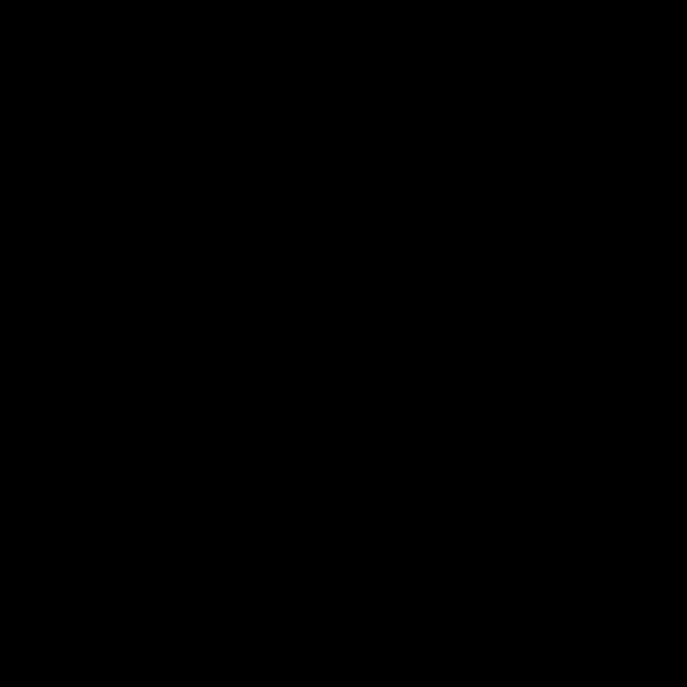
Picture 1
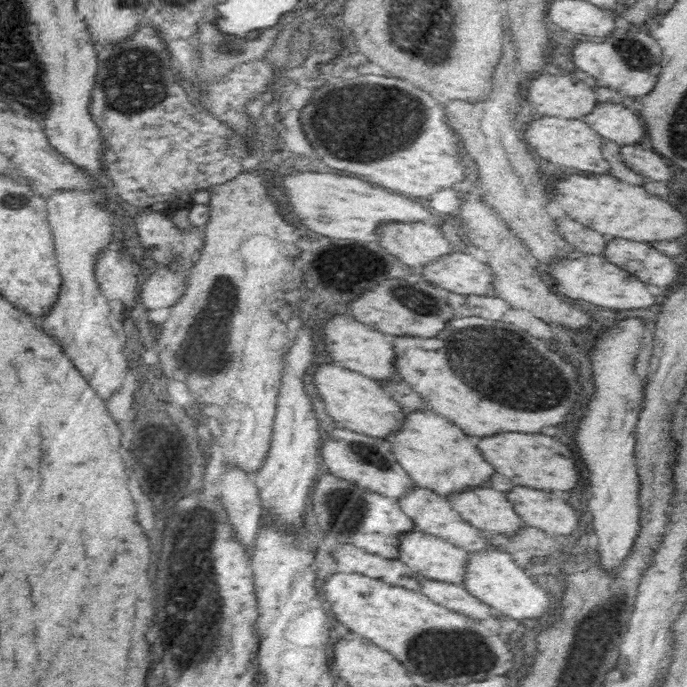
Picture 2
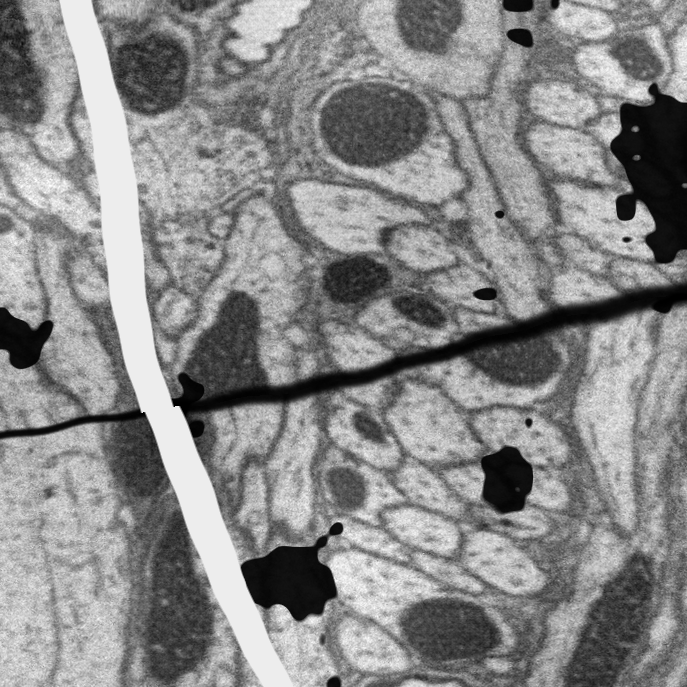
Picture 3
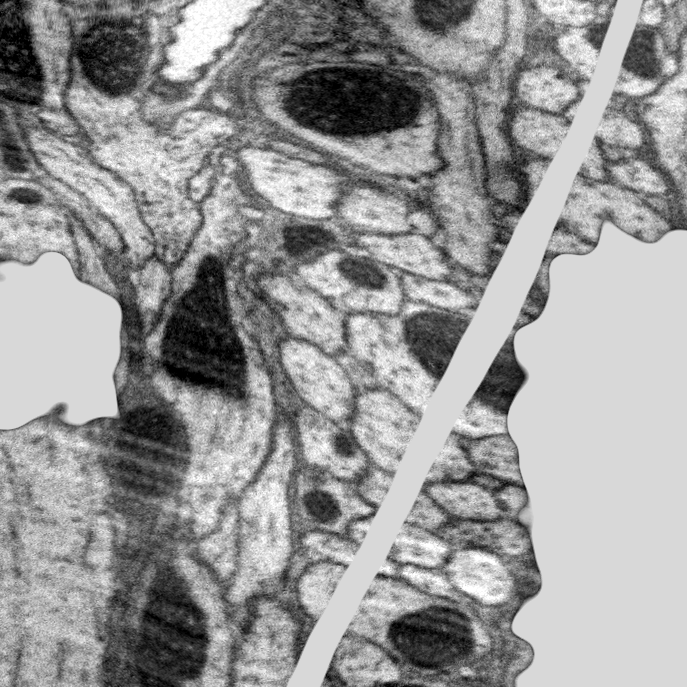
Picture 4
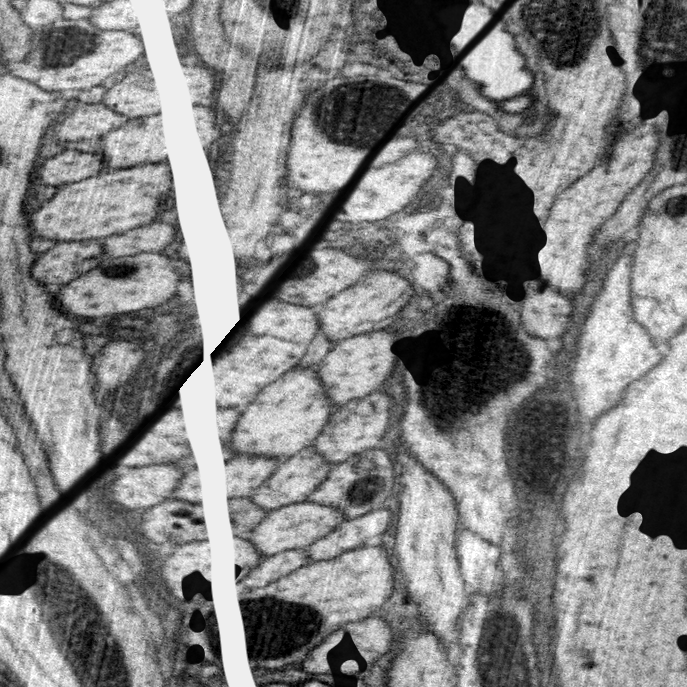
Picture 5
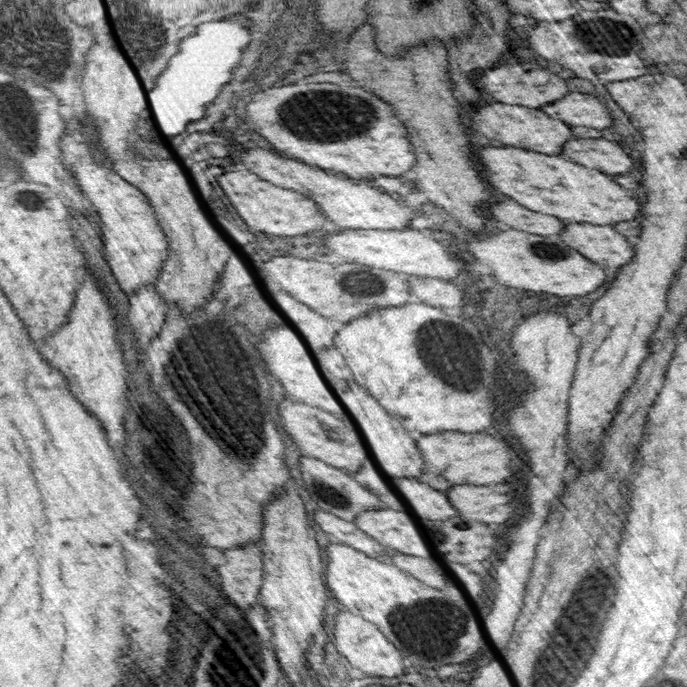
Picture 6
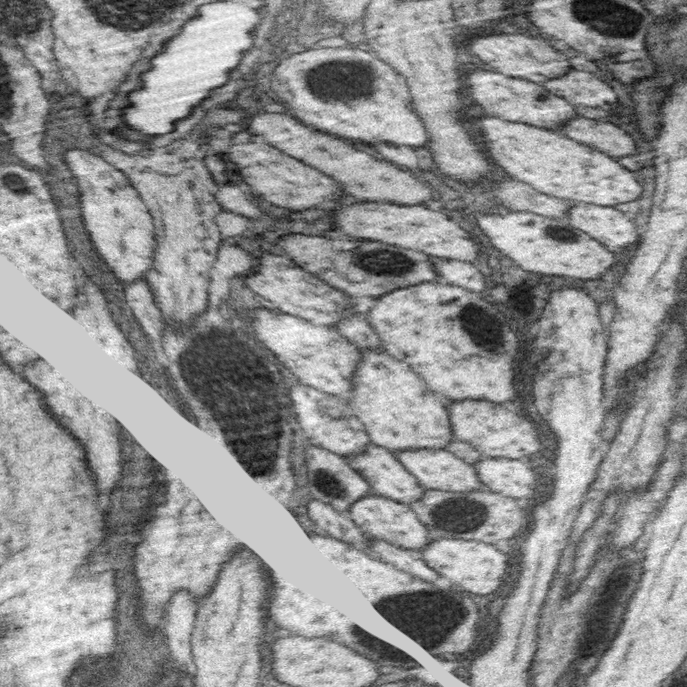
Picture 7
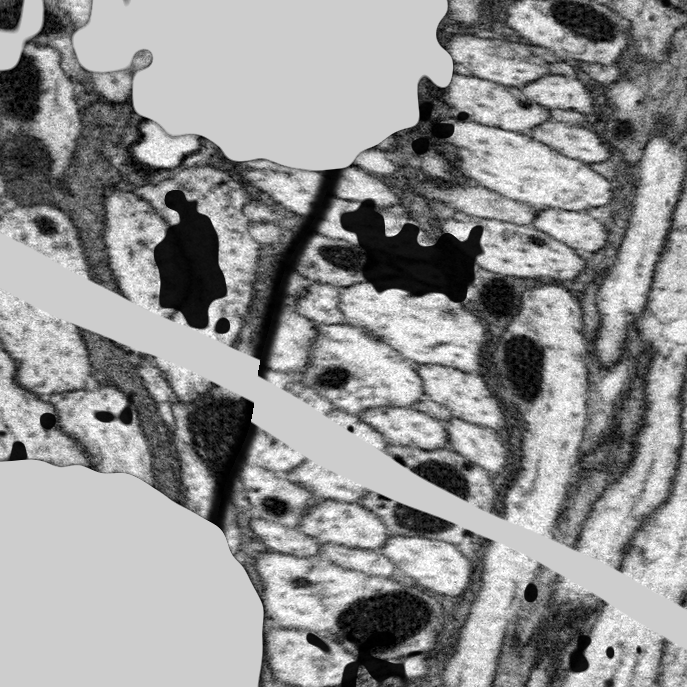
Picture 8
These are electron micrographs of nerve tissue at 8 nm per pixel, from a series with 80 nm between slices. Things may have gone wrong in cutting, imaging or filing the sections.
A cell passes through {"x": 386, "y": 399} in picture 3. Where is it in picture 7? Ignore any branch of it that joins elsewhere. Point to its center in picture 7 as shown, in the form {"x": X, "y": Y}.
{"x": 321, "y": 359}

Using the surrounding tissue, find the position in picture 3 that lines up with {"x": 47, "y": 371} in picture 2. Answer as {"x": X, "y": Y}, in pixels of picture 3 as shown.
{"x": 36, "y": 383}

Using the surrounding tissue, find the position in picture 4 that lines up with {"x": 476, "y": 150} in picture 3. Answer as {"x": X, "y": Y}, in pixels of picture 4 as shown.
{"x": 470, "y": 139}

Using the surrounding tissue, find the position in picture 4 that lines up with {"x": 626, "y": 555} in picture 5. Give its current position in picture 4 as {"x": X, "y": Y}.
{"x": 43, "y": 547}

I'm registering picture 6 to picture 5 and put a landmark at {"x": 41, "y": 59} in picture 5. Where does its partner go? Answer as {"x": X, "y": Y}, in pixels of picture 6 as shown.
{"x": 638, "y": 53}

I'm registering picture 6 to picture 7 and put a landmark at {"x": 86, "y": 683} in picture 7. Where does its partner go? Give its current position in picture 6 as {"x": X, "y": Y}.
{"x": 124, "y": 658}

